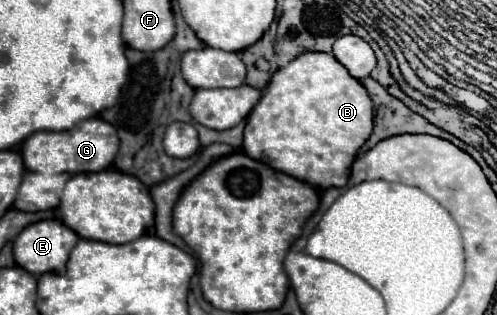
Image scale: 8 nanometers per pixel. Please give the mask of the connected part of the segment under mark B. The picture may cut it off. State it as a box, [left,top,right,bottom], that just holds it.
[243,52,373,188]

